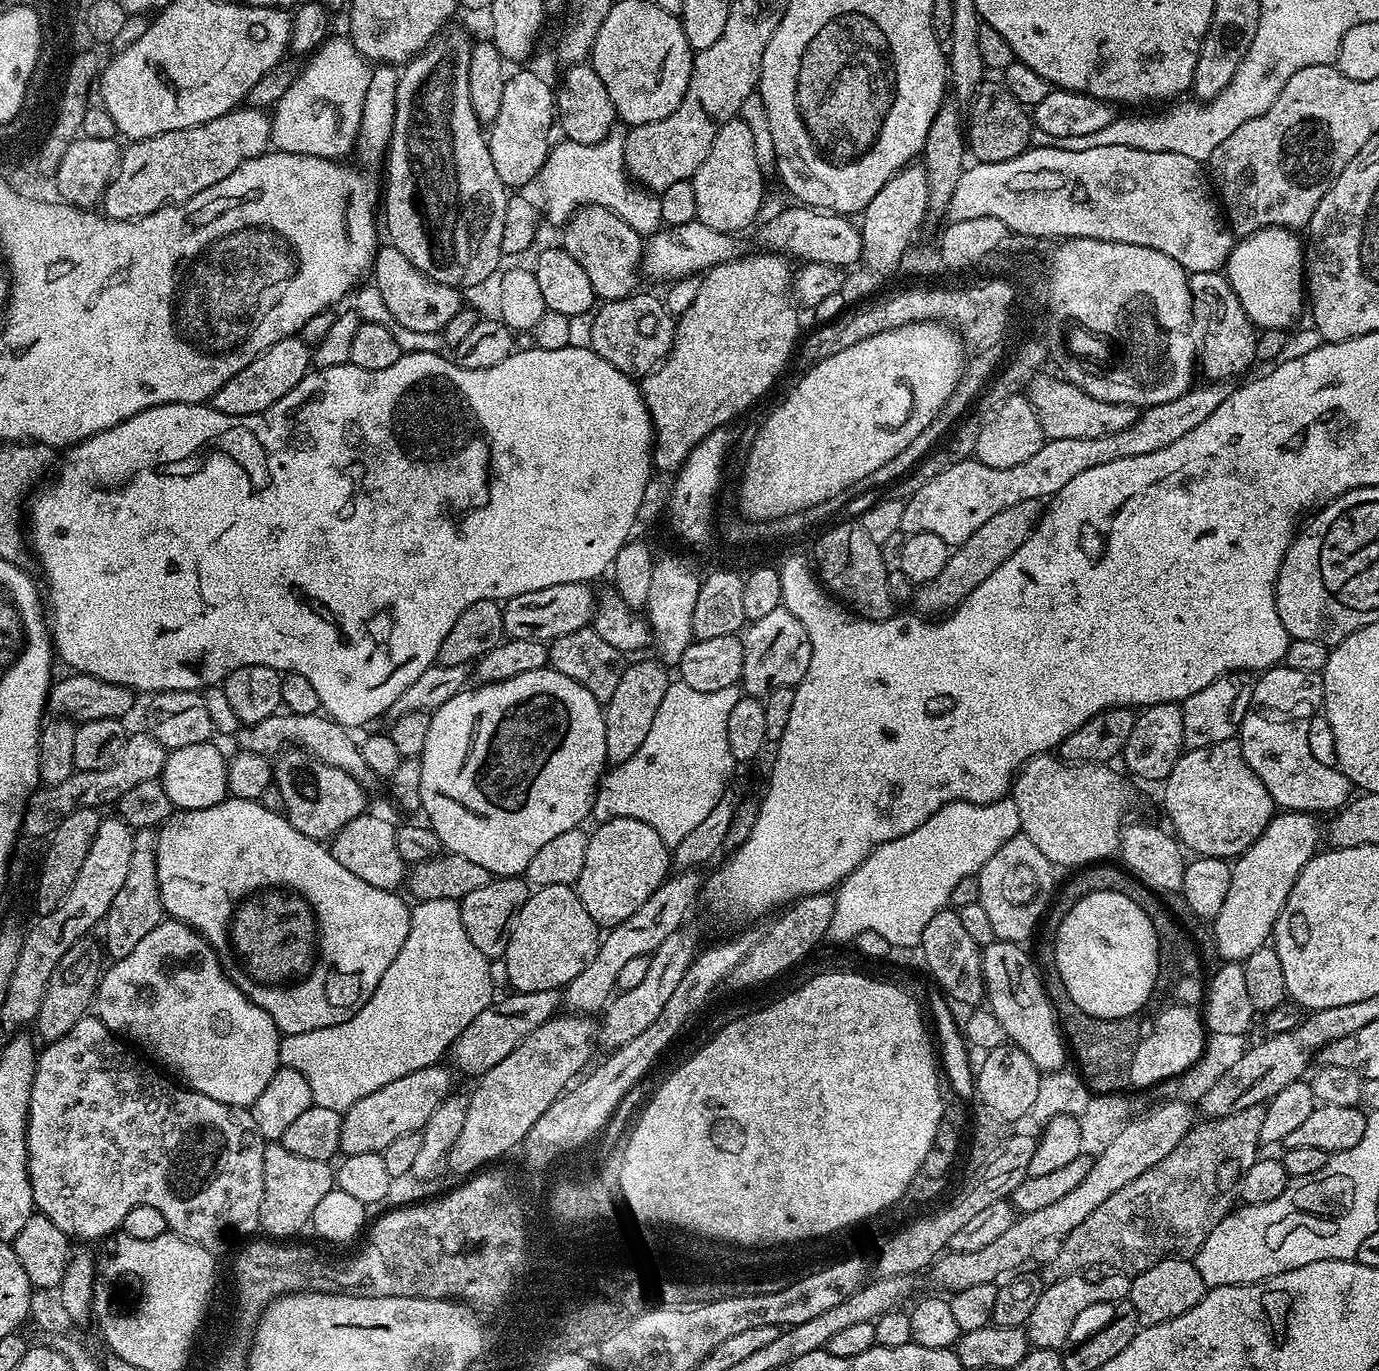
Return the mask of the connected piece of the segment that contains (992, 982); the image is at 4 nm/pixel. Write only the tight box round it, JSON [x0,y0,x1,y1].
[983,939,1066,1074]

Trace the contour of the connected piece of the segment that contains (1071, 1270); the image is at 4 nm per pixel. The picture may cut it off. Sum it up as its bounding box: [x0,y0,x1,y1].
[1042,1102,1264,1282]

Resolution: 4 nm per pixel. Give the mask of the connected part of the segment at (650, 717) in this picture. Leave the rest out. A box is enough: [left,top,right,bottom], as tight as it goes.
[603,658,670,766]

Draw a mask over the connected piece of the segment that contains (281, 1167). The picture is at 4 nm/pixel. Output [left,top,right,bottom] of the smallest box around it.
[260,1142,334,1238]

